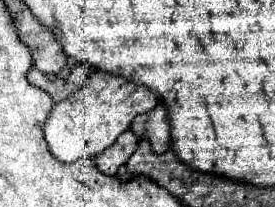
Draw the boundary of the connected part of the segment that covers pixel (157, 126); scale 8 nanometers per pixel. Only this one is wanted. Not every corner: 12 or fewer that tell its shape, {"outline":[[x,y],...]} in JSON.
{"outline":[[167,105],[135,117],[131,129],[145,133],[155,153],[167,151],[171,125]]}

